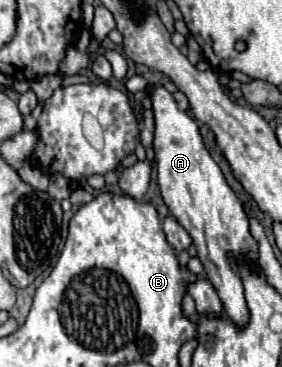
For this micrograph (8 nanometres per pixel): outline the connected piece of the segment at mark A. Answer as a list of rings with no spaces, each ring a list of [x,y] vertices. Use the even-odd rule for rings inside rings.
[[[155,88],[151,94],[155,114],[155,160],[159,170],[159,188],[169,212],[189,232],[197,248],[197,256],[205,268],[205,278],[213,284],[223,312],[237,326],[249,322],[249,308],[243,294],[243,282],[235,274],[229,262],[229,254],[245,258],[249,264],[257,264],[259,252],[257,242],[249,232],[249,216],[235,192],[225,182],[219,166],[205,150],[199,128],[187,112],[179,112],[177,102],[165,88]]]

